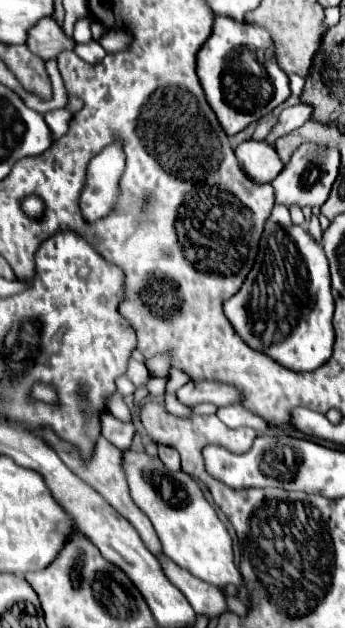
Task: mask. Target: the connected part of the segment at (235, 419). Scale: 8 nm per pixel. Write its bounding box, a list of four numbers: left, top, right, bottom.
[216,405,268,435]

